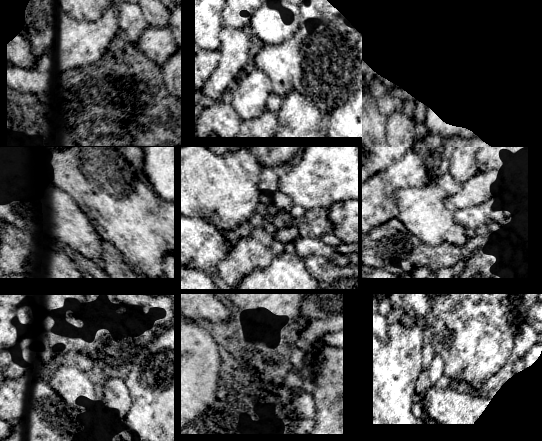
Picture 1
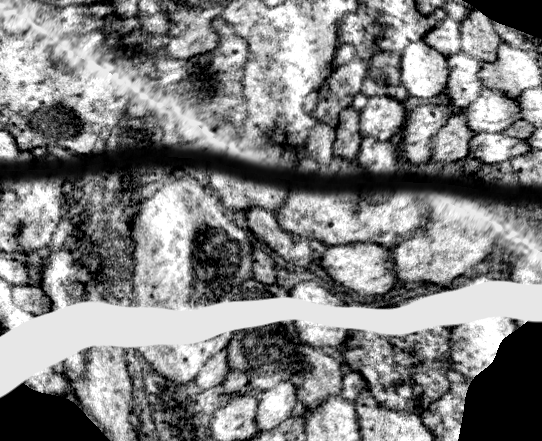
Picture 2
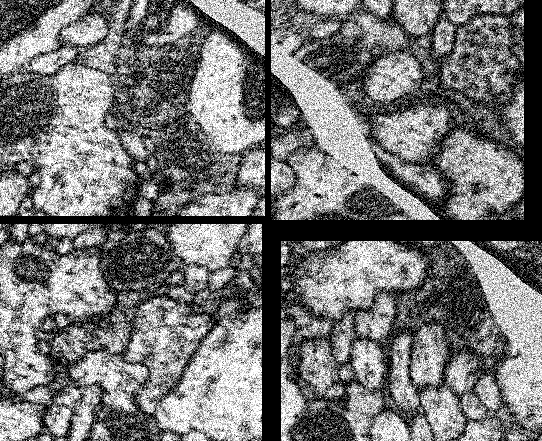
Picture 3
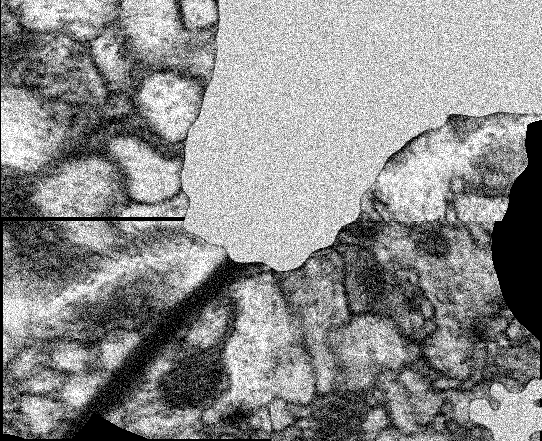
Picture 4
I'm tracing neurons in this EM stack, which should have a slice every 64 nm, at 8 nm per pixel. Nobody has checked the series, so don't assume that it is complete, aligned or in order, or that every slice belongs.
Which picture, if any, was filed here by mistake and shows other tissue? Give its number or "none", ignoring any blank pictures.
none

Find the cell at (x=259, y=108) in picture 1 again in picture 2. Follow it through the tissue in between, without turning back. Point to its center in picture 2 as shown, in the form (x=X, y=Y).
(x=387, y=117)

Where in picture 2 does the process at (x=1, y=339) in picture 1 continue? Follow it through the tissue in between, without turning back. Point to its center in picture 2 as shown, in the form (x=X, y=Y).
(x=397, y=436)

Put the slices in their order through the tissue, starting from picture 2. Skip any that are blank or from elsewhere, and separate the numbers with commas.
2, 3, 4, 1

